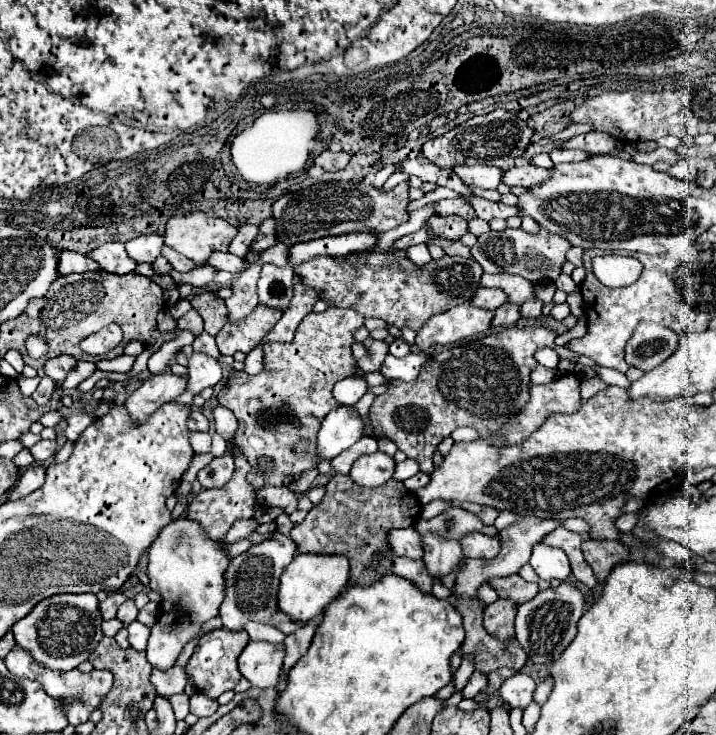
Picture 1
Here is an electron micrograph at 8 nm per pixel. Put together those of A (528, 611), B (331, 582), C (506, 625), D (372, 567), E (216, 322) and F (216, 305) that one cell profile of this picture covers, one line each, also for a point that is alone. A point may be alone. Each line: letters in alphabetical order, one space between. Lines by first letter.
A
B
C
D
E F

